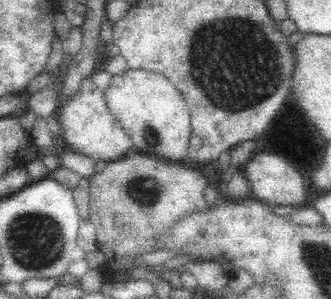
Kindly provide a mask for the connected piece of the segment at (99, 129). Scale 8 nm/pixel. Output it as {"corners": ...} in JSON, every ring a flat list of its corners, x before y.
{"corners":[[95,74,84,78,80,91,57,113,63,142,78,152,91,157,95,162,114,163,136,150,132,139,124,132,118,121,109,112,103,98,102,80]]}

